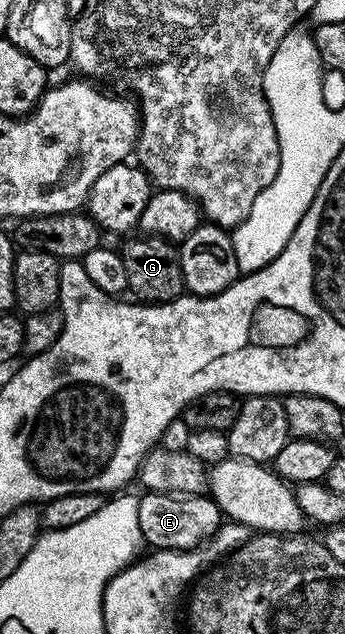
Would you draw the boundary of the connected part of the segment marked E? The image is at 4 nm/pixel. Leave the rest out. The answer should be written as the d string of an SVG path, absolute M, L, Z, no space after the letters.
M147 492L139 498L137 524L141 524L144 543L156 550L200 549L214 538L224 521L225 515L217 503L203 494L176 496Z

